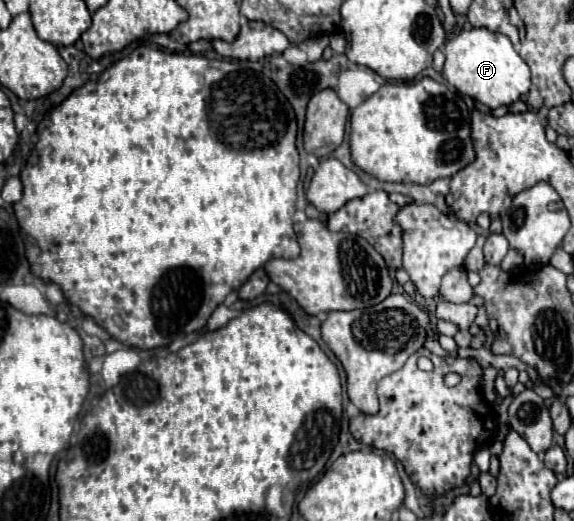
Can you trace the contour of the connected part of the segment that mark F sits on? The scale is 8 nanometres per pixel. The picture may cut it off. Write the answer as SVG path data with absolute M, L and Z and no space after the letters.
M481 27L459 31L445 43L445 67L443 77L449 85L457 87L459 93L473 97L475 101L497 109L499 105L511 105L521 99L531 87L529 67L513 49L511 41L501 33L491 33Z

